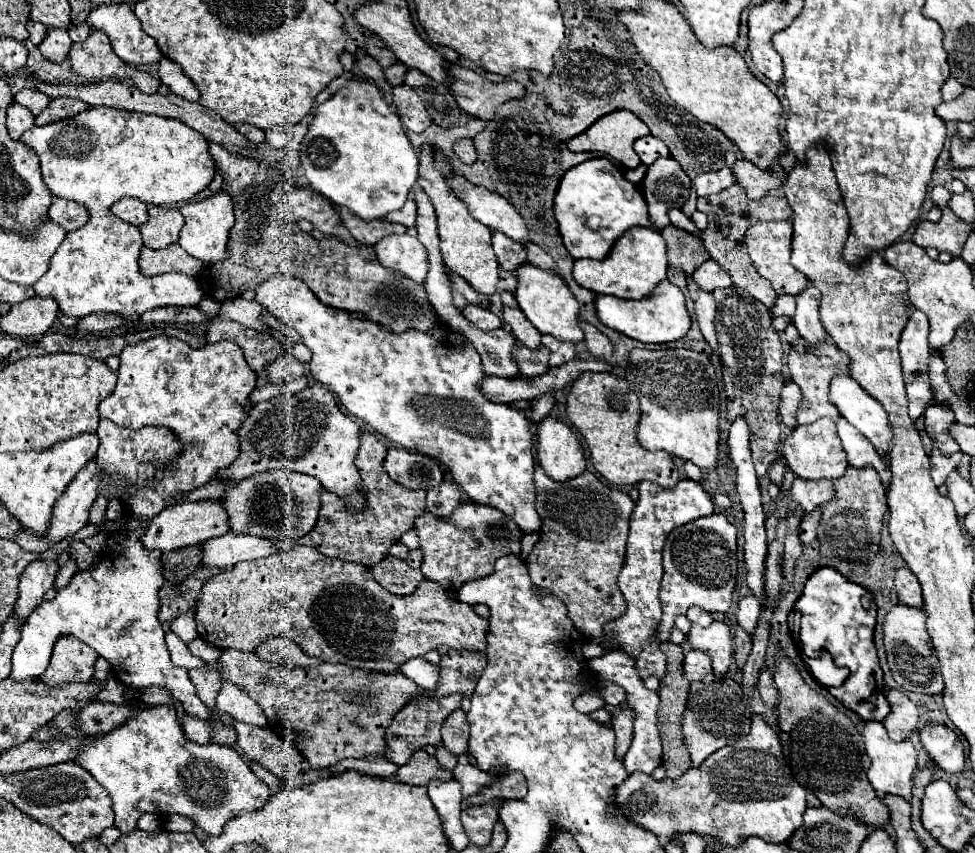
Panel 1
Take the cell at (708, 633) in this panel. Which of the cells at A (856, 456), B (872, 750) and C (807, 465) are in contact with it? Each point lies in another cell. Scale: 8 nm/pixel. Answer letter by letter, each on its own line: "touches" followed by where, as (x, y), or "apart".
A: apart
B: apart
C: apart

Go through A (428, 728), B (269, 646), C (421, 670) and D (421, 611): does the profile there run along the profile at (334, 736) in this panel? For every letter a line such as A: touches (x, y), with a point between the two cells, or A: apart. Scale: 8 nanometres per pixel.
A: touches (408, 704)
B: touches (285, 665)
C: touches (419, 685)
D: touches (359, 668)

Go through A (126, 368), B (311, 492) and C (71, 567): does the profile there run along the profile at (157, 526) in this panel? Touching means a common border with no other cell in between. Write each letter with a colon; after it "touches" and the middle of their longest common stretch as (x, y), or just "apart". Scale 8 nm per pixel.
A: touches (159, 513)
B: touches (227, 514)
C: apart

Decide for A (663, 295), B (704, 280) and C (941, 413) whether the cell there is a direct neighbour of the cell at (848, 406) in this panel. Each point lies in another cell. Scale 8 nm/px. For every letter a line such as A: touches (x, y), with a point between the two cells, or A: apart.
A: apart
B: apart
C: apart

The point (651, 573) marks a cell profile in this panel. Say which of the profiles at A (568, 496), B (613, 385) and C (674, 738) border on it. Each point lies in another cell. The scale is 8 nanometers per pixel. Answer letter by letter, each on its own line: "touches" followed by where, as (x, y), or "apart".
A: touches (617, 576)
B: touches (659, 485)
C: touches (666, 661)

